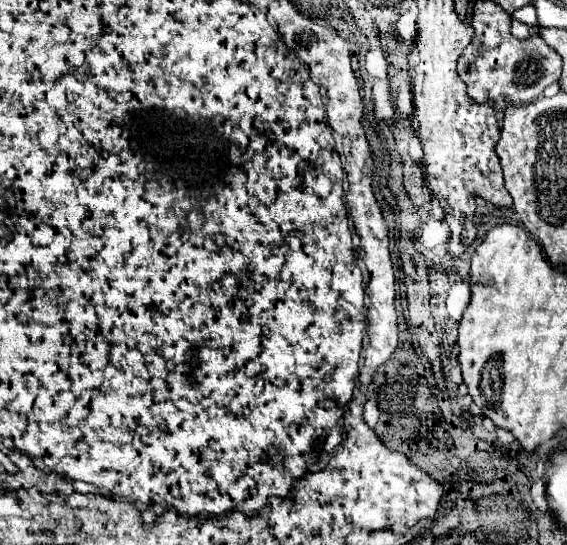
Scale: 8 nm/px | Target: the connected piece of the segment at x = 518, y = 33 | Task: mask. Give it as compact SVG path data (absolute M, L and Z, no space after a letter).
M512 19L511 20L511 33L518 39L527 39L533 36L540 35L541 28L538 26L536 28L529 27L524 23Z

